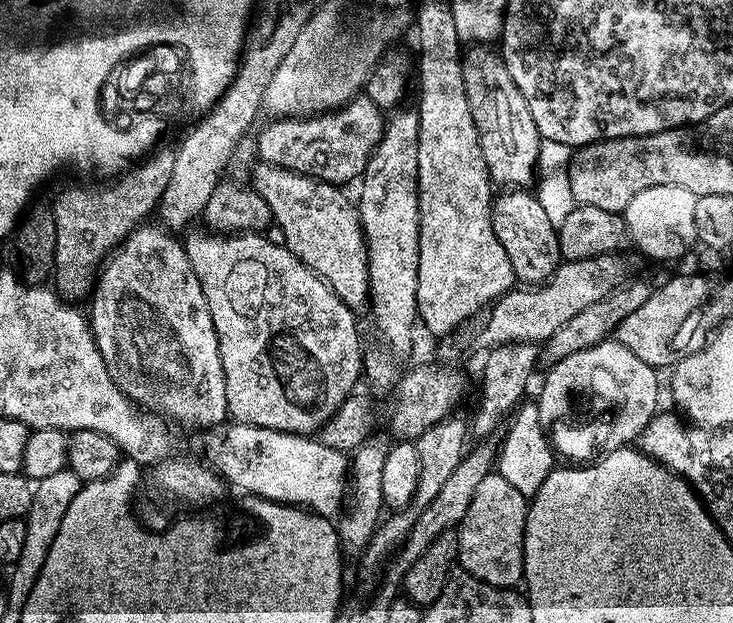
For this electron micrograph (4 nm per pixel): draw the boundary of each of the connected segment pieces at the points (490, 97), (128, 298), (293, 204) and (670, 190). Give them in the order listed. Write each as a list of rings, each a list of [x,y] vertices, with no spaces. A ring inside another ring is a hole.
[[[495,47],[469,48],[472,49],[469,52],[467,49],[462,56],[462,82],[466,82],[466,98],[470,102],[470,114],[474,114],[488,175],[497,185],[527,189],[537,171],[541,142],[538,126],[534,126],[534,118],[530,118],[530,106],[526,106],[522,90],[514,86],[514,78],[510,78],[504,59]]]
[[[153,222],[141,223],[129,236],[123,240],[115,250],[108,253],[90,293],[92,300],[92,316],[90,312],[90,327],[92,337],[96,339],[98,350],[108,367],[110,378],[114,378],[116,383],[131,400],[136,401],[141,408],[157,413],[177,425],[185,424],[188,428],[203,430],[211,428],[213,424],[225,423],[228,416],[228,403],[226,402],[226,378],[222,370],[222,358],[218,350],[218,338],[214,330],[214,322],[210,318],[210,306],[206,306],[206,294],[202,294],[202,286],[198,282],[198,274],[194,274],[194,266],[190,266],[190,258],[186,254],[183,243],[175,240],[173,233],[169,229]]]
[[[256,162],[252,168],[250,187],[266,202],[272,211],[274,224],[282,228],[286,234],[286,246],[306,265],[315,272],[332,293],[346,306],[357,314],[363,313],[368,303],[368,248],[364,244],[364,231],[360,225],[360,214],[355,203],[352,204],[343,196],[341,189],[334,184],[327,184],[325,180],[318,180],[315,176],[303,176],[300,172],[291,172],[282,166]]]
[[[650,186],[642,194],[634,194],[623,210],[624,224],[628,227],[631,243],[636,243],[652,260],[676,260],[697,243],[694,230],[694,194],[682,186]]]

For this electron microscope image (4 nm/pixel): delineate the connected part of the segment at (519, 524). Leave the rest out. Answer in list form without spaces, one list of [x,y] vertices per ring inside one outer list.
[[[493,472],[490,475],[487,475],[486,478],[482,480],[482,483],[478,486],[478,489],[475,490],[474,498],[471,499],[470,507],[464,515],[463,519],[458,525],[457,531],[457,555],[458,562],[467,569],[466,572],[474,577],[479,578],[480,581],[486,582],[488,585],[498,586],[499,588],[510,588],[517,587],[524,577],[524,534],[525,534],[525,520],[528,517],[528,500],[527,497],[524,497],[522,494],[518,493],[518,490],[514,486],[510,485],[510,482],[507,482],[506,478]]]

